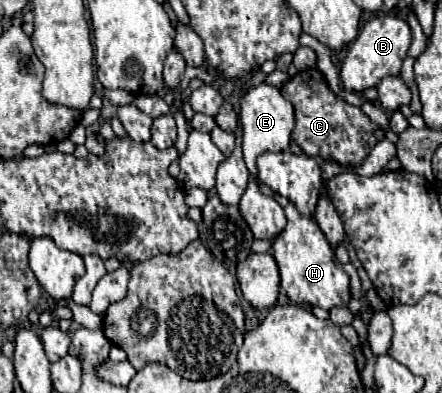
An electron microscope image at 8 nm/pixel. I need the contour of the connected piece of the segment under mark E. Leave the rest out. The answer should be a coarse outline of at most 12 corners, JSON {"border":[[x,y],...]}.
{"border":[[258,85],[240,105],[242,159],[256,179],[258,155],[286,151],[294,107]]}

